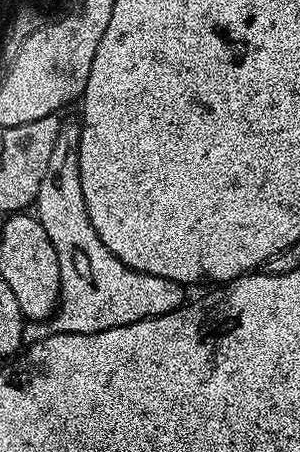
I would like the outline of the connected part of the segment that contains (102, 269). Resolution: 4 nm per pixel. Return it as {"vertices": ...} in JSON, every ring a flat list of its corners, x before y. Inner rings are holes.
{"vertices":[[62,120,35,202,37,221,43,223,43,231,47,231,47,239,51,239,55,255,59,255,61,299,51,318,52,332,98,333,148,317,167,315,181,308,187,301,186,286,127,267,119,259,115,259,115,255,111,255,111,251,103,247,103,239,95,235,95,227,91,227,91,219,87,215,83,199,79,171,80,142,80,120]]}

